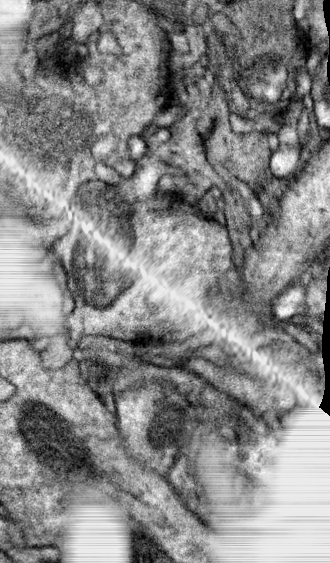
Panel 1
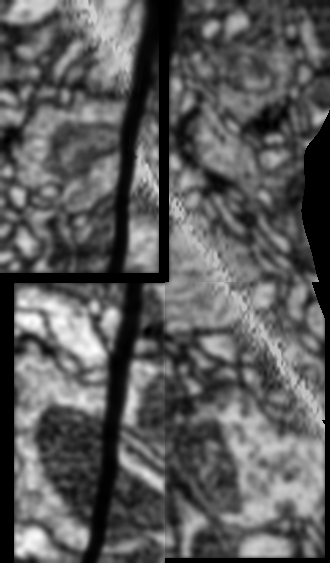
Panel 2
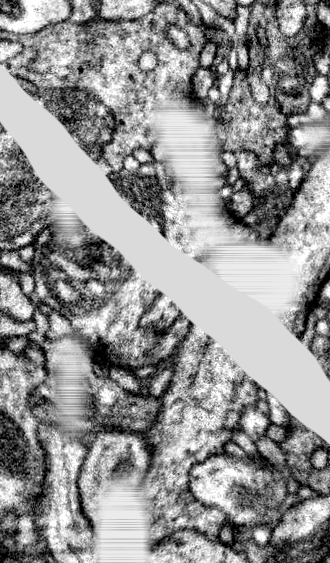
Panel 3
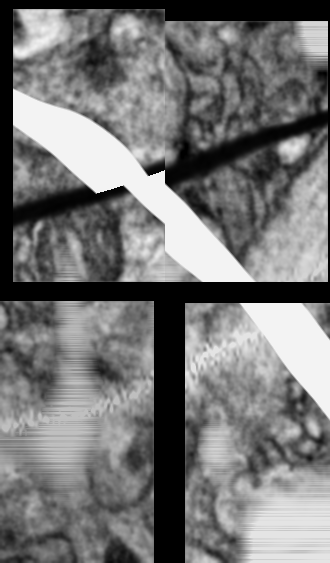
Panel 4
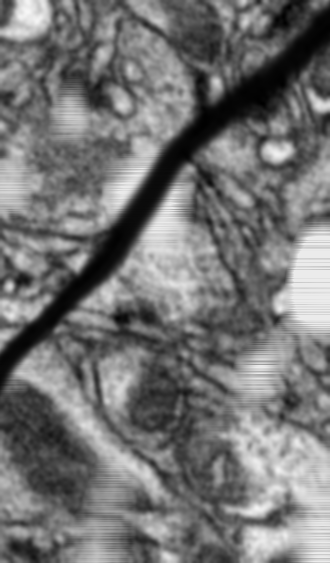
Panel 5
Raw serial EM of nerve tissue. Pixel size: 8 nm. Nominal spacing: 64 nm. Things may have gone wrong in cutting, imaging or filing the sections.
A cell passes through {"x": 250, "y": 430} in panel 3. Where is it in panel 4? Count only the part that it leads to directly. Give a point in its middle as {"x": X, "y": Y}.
{"x": 284, "y": 431}

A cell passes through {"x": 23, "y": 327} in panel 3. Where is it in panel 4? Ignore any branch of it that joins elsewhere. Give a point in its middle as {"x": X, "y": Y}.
{"x": 100, "y": 270}

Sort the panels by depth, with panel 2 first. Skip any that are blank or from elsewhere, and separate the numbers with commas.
2, 5, 1, 4, 3

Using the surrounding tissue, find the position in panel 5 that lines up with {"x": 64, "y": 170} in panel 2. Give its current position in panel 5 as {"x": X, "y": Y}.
{"x": 54, "y": 185}

